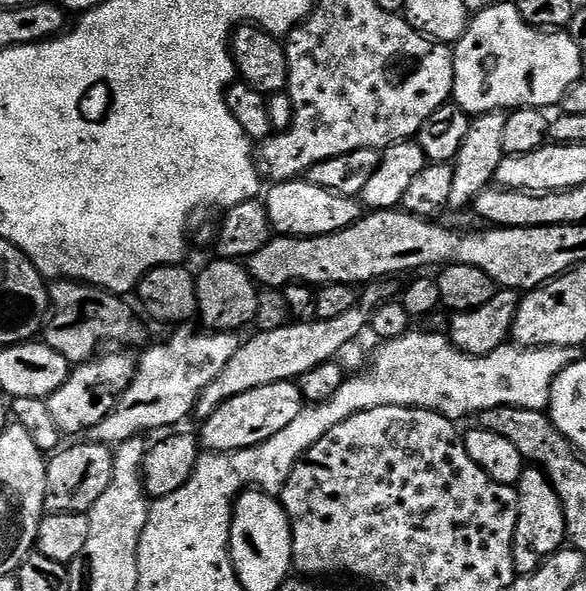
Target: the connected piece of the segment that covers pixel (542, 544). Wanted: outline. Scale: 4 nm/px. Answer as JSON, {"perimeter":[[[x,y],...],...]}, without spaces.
{"perimeter":[[[534,465],[528,466],[519,478],[517,490],[519,492],[519,516],[513,537],[513,561],[519,575],[528,575],[542,567],[544,561],[554,551],[560,550],[568,542],[567,526],[561,497],[557,497],[557,489],[553,489],[545,472]]]}

